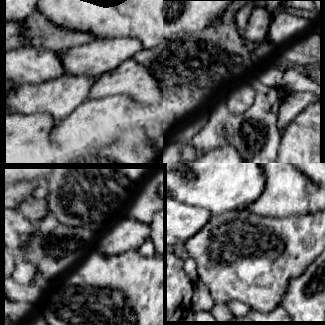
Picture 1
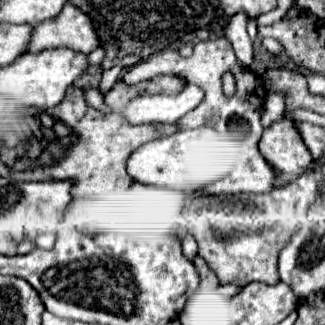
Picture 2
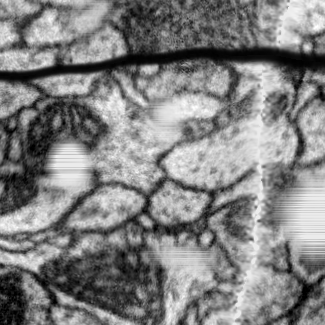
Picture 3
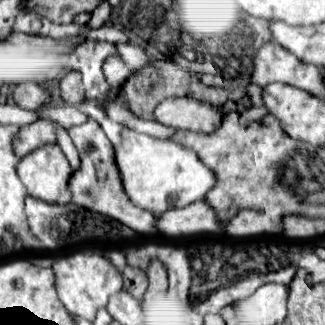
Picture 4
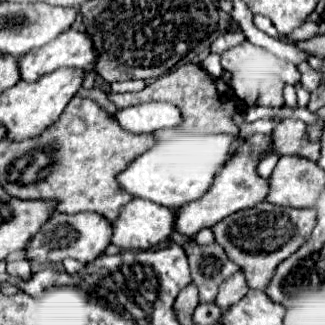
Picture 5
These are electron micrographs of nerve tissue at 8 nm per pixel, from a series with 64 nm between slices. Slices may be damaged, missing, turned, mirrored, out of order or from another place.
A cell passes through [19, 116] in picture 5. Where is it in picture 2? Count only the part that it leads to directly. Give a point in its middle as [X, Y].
[37, 80]

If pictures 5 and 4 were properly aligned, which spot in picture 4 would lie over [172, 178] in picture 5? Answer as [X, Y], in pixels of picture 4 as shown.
[172, 181]

